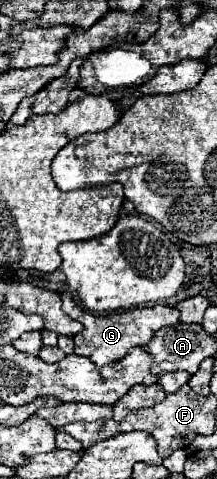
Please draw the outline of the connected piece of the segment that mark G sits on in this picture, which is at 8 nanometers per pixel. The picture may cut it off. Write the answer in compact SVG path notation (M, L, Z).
M155 305L155 307L145 307L145 309L133 307L133 309L117 311L111 315L93 315L93 313L79 315L79 307L73 307L69 315L75 317L79 323L83 323L83 331L73 337L75 353L91 359L95 365L107 365L107 363L119 361L121 357L127 355L131 347L145 345L155 335L155 331L179 321L179 311L169 305Z

